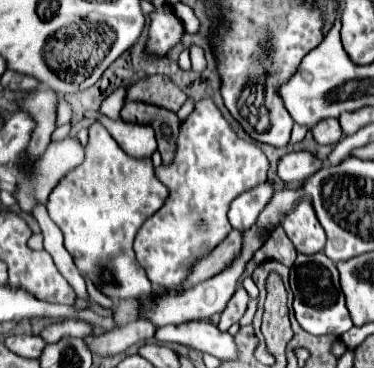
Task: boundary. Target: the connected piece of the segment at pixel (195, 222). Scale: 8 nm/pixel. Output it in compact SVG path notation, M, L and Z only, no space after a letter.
M202 99L196 103L188 119L182 121L176 143L178 151L174 163L156 169L156 177L168 187L170 195L164 207L160 207L160 211L156 211L148 221L144 221L134 241L136 259L146 271L152 287L178 287L180 283L184 283L184 279L188 279L188 271L192 271L192 267L204 255L208 255L208 251L212 251L216 243L222 243L222 239L232 231L226 217L230 201L236 199L240 193L252 189L254 185L262 183L268 173L268 159L262 149L250 141L238 139L238 135L230 129L228 121L222 117L220 109L212 103L212 99Z

